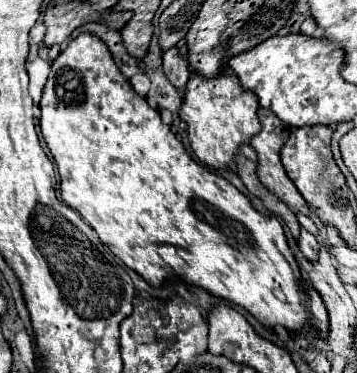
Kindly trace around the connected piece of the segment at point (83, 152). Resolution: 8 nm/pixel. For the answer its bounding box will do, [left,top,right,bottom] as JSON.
[40,33,328,337]

